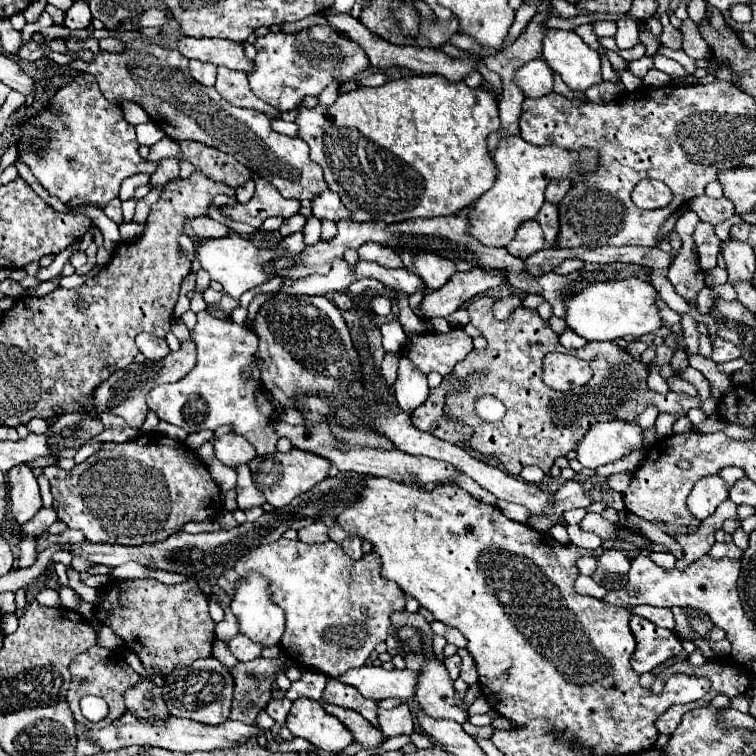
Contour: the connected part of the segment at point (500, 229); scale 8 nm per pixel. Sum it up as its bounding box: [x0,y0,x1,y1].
[469,135,599,247]

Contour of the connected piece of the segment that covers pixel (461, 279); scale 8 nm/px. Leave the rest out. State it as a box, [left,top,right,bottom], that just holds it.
[419,269,505,319]

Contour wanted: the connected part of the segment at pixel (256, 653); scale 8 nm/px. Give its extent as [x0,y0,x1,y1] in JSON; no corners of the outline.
[229,635,263,661]

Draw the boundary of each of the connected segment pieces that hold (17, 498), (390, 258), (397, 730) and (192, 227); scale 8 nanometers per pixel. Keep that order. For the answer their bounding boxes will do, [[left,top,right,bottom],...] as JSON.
[[9,465,41,525],[357,243,403,269],[379,703,415,737],[185,217,229,241]]

